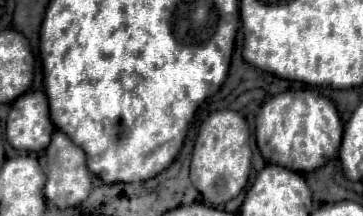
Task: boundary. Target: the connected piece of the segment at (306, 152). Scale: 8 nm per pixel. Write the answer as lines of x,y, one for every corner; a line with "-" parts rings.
312,89
288,90
262,104
256,116
256,140
266,162
280,164
294,172
312,172
338,152
342,122
328,98

